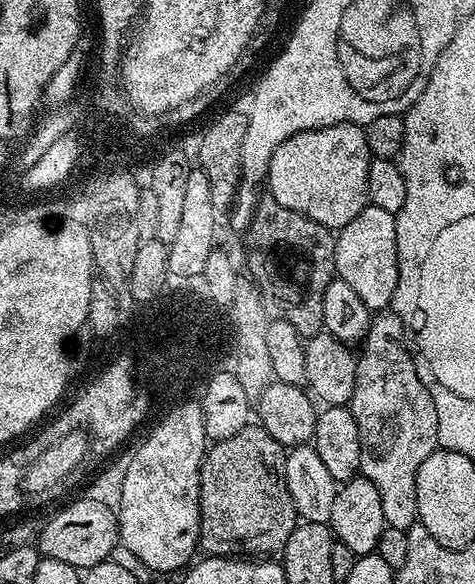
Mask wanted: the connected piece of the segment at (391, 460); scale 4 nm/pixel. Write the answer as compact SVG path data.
M382 312L371 321L357 360L356 388L348 405L352 416L356 416L356 428L360 428L360 474L376 484L376 492L380 492L380 504L384 507L386 524L407 531L418 522L416 472L420 472L420 464L424 464L424 460L428 460L428 456L439 449L436 404L416 372L414 355L406 343L406 327L397 314Z

